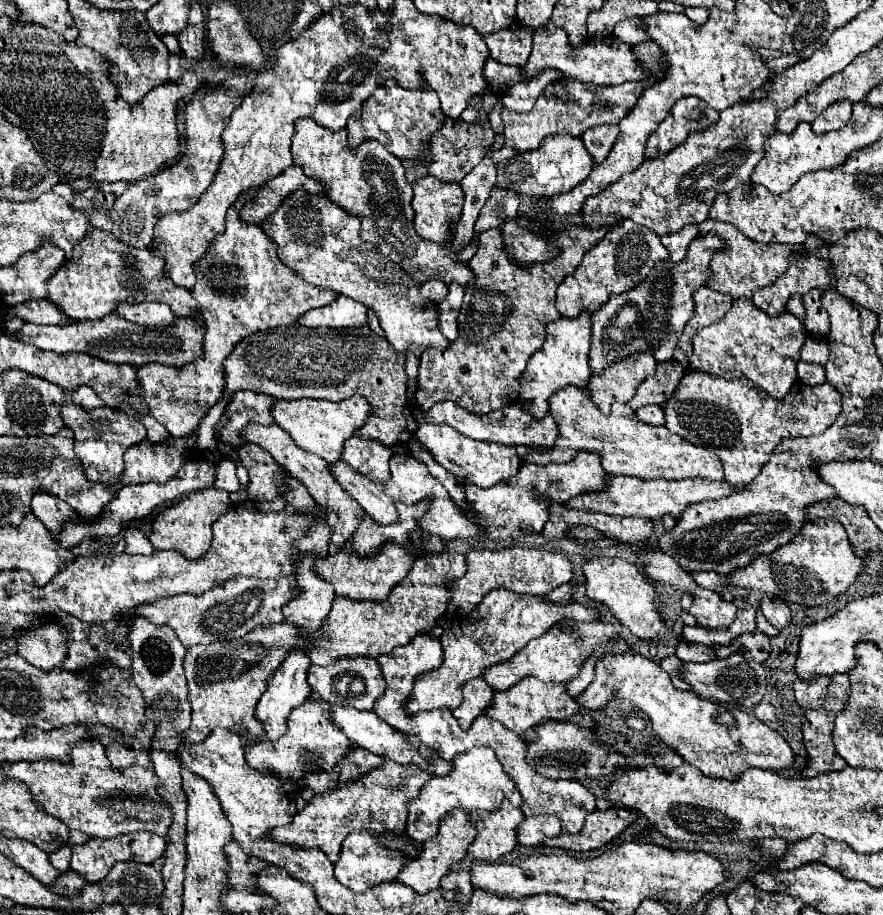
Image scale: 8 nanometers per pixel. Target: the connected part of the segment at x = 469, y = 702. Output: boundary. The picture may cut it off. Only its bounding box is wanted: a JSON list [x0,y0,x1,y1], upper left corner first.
[453,677,493,729]

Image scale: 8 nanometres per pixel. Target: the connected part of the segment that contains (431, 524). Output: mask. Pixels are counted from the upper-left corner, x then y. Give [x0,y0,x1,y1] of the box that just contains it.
[421,493,483,541]

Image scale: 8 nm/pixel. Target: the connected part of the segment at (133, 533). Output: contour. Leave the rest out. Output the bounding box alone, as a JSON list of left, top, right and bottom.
[125,525,153,553]

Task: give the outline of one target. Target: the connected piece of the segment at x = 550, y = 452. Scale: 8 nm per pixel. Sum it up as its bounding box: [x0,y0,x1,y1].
[515,387,723,481]

